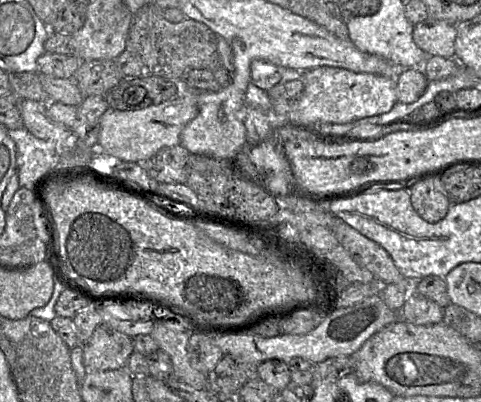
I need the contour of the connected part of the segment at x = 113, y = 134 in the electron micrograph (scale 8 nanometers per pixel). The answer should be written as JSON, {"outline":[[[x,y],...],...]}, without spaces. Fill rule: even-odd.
{"outline":[[[180,92],[173,100],[135,111],[108,109],[99,124],[98,150],[110,160],[143,163],[159,150],[180,144],[184,127],[199,112],[194,92]]]}

